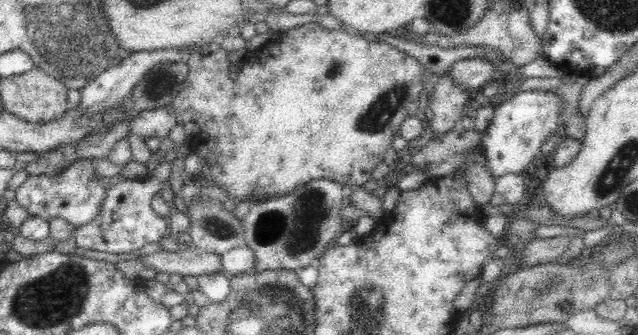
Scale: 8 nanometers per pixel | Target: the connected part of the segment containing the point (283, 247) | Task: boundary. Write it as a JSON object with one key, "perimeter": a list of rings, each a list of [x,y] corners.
{"perimeter":[[[314,179],[296,187],[287,195],[277,196],[266,200],[253,202],[249,213],[242,219],[246,235],[246,245],[255,254],[255,265],[250,273],[261,272],[269,269],[286,269],[287,271],[300,272],[308,266],[314,265],[319,257],[334,244],[341,233],[343,220],[343,186],[330,179]]]}

